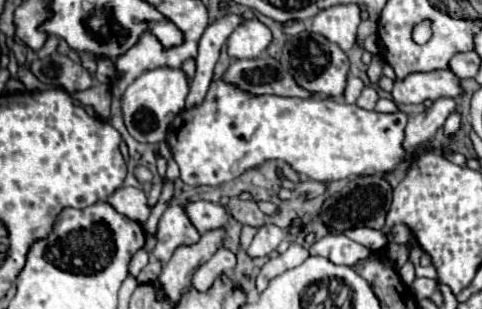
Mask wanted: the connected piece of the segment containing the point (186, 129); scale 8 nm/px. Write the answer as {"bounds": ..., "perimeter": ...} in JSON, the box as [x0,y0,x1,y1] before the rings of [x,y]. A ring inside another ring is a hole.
{"bounds":[166,80,434,186],"perimeter":[[[216,80],[210,84],[210,90],[200,106],[190,110],[182,110],[168,128],[166,142],[172,148],[174,160],[180,166],[180,180],[190,186],[218,186],[234,180],[242,172],[260,166],[264,160],[280,158],[288,162],[298,174],[308,180],[318,182],[340,182],[350,176],[364,174],[388,174],[394,172],[398,164],[410,162],[416,164],[424,152],[432,152],[434,148],[422,146],[414,152],[406,152],[402,148],[404,130],[406,130],[408,114],[396,110],[392,114],[380,114],[374,110],[358,108],[356,104],[334,102],[330,98],[280,98],[280,96],[252,96],[234,86]]]}

